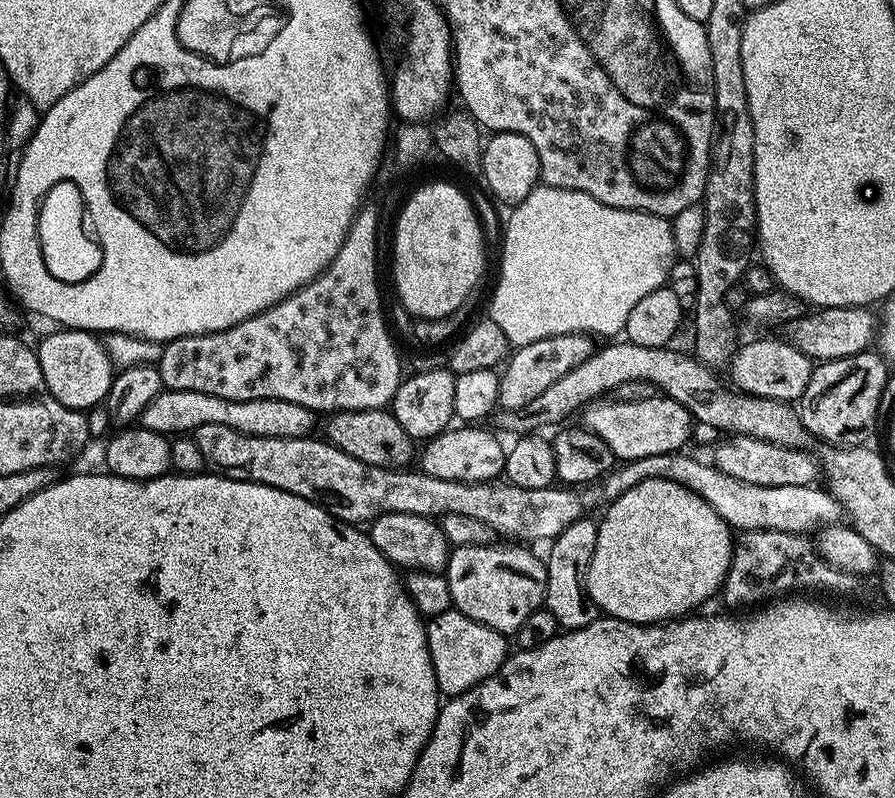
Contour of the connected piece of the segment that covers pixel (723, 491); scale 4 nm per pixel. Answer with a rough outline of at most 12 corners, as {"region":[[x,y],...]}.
{"region":[[683,451],[615,469],[615,491],[662,478],[741,533],[837,523],[820,486],[754,486]]}

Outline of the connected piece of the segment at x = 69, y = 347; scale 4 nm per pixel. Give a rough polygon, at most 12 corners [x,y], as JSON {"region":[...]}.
{"region":[[52,330],[35,349],[62,406],[108,399],[114,367],[93,333]]}

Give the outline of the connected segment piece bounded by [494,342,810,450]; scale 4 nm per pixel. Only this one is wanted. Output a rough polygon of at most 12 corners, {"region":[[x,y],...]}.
{"region":[[608,342],[534,402],[495,413],[536,434],[625,382],[654,382],[696,424],[783,448],[791,403],[738,392],[675,347]]}

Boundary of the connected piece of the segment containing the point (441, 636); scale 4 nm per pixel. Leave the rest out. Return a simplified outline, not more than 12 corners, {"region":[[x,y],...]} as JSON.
{"region":[[453,610],[427,621],[441,697],[461,696],[510,655],[505,633]]}

